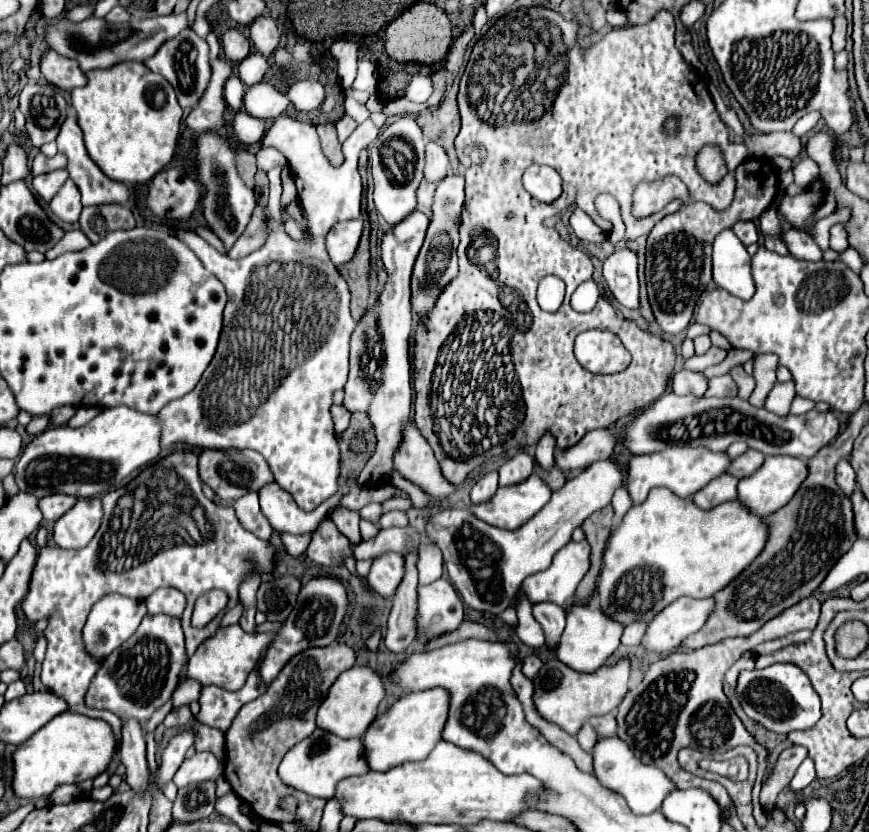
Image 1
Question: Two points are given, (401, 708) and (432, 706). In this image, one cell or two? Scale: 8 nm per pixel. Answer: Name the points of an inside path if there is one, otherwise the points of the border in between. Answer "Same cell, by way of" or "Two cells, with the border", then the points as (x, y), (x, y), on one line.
Same cell, by way of (417, 701)

